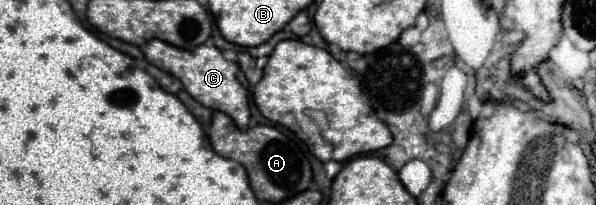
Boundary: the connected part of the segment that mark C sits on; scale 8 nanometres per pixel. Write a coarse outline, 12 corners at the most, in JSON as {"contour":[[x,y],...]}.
{"contour":[[155,39],[145,57],[201,105],[249,125],[249,83],[217,47]]}

